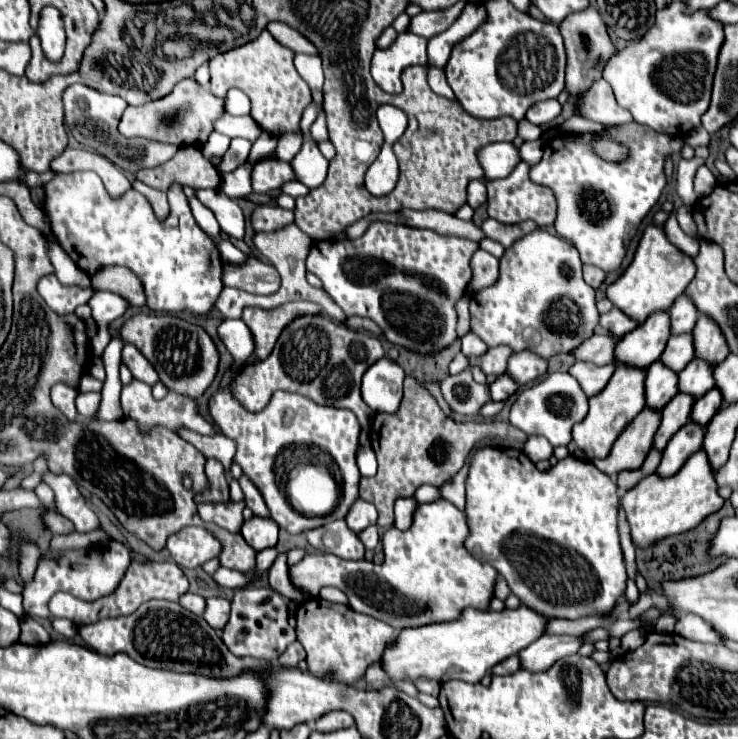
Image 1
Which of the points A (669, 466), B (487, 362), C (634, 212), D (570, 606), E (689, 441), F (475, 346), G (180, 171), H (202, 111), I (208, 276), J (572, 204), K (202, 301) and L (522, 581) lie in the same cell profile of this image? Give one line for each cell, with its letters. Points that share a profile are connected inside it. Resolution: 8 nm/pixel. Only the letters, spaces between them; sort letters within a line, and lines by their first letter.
A E
B
C J
D L
F
G
H
I K

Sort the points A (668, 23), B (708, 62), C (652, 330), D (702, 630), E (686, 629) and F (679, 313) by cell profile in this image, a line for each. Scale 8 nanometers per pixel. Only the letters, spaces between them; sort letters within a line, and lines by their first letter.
A B
C
D E
F

